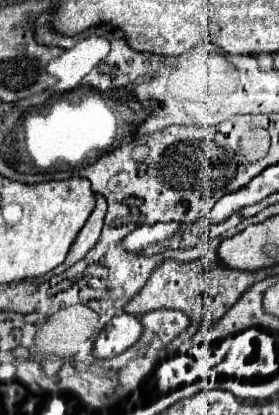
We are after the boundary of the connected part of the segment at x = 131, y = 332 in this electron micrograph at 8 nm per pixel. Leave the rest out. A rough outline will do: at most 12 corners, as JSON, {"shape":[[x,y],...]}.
{"shape":[[132,314],[114,316],[98,334],[92,356],[106,360],[142,336]]}

